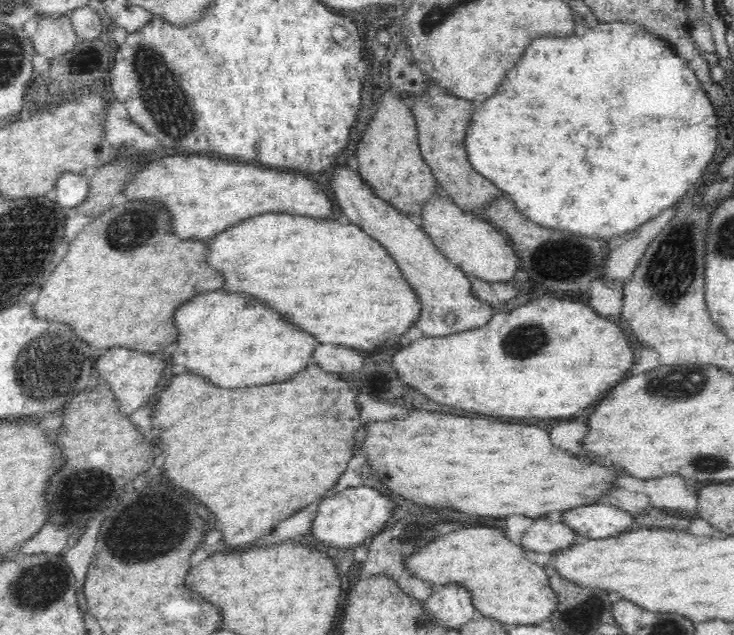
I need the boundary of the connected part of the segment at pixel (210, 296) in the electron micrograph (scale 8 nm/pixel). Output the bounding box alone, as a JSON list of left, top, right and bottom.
[172,289,320,388]

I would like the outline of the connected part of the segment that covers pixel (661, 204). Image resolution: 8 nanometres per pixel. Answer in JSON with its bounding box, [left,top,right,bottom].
[466,21,717,241]

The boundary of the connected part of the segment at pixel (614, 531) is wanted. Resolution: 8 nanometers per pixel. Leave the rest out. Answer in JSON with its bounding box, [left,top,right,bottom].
[560,502,636,539]

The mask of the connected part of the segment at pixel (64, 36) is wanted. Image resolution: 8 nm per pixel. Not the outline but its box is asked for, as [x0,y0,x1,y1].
[31,14,78,59]

